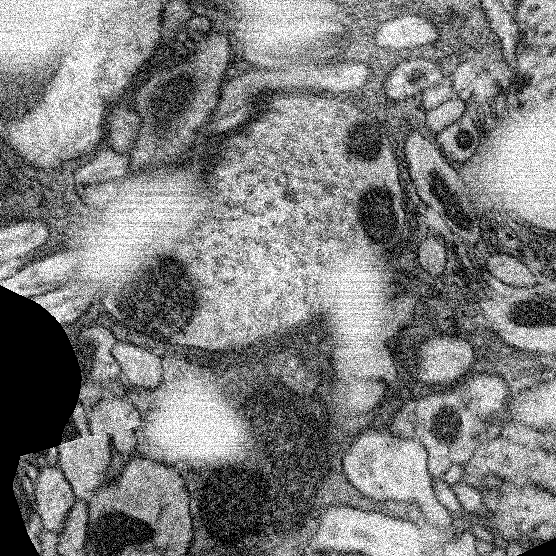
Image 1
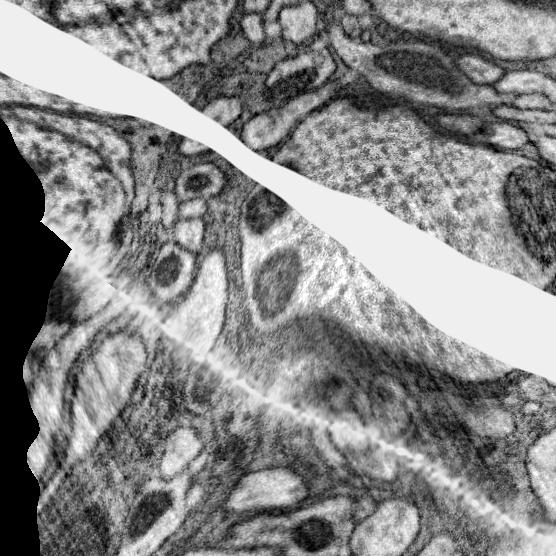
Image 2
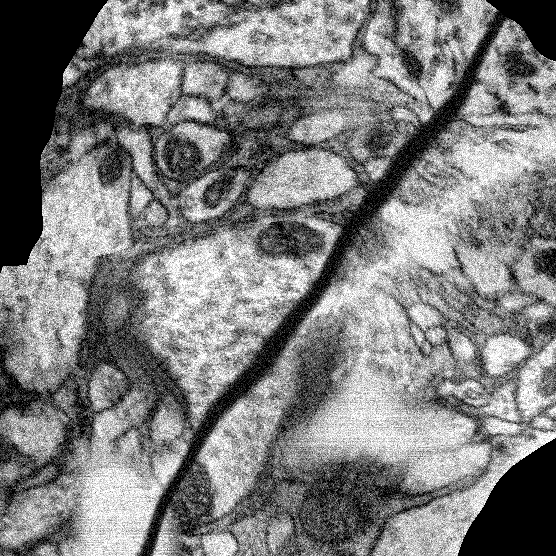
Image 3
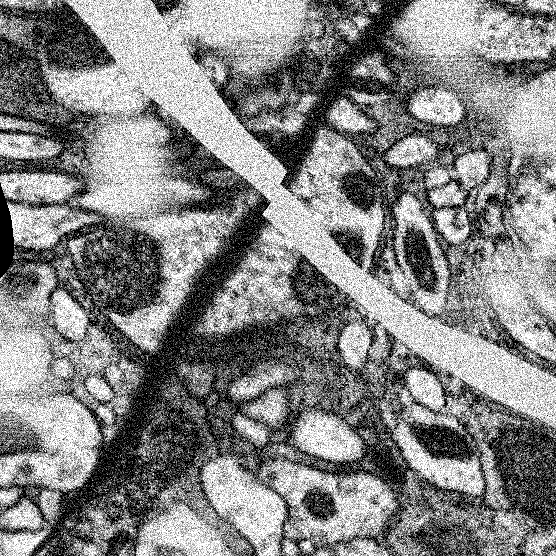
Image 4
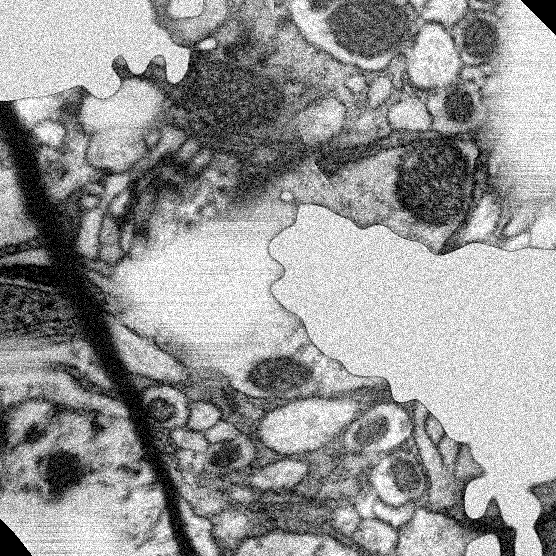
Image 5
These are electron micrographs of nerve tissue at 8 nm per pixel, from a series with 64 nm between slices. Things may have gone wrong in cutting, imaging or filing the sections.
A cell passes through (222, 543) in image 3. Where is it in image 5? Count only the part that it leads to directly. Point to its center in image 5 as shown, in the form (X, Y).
(407, 112)

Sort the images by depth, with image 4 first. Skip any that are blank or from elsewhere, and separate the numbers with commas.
4, 1, 2, 5, 3

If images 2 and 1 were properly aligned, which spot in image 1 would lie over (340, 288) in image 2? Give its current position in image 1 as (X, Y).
(329, 256)

